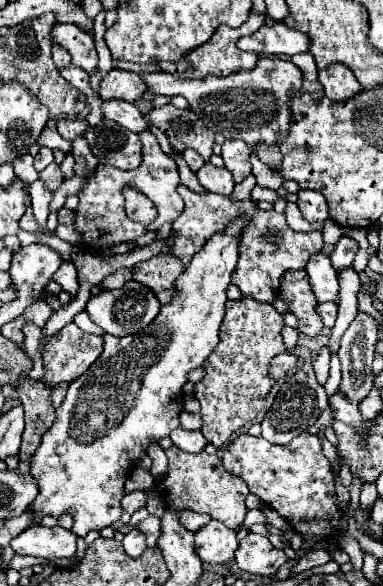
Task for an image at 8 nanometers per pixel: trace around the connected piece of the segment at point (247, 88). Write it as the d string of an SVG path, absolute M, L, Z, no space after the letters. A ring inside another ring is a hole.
M259 58L253 70L235 72L231 76L221 76L221 78L207 76L203 80L187 80L187 78L179 78L179 76L165 74L165 72L141 74L141 78L153 94L165 94L165 96L181 94L189 102L189 108L205 122L209 130L221 132L225 138L231 138L231 140L241 138L243 142L247 142L247 146L253 146L255 150L257 146L263 146L263 144L279 146L281 140L287 136L287 130L291 130L291 98L295 98L295 94L301 90L303 72L289 60Z

